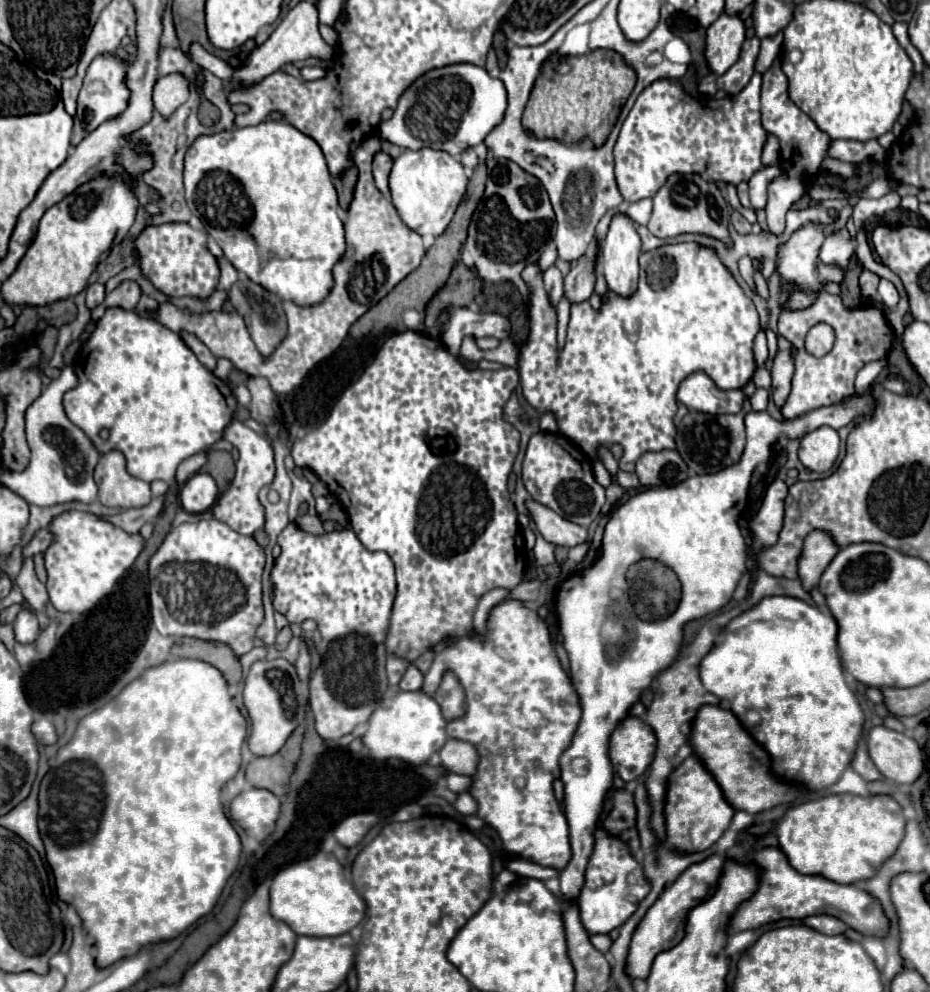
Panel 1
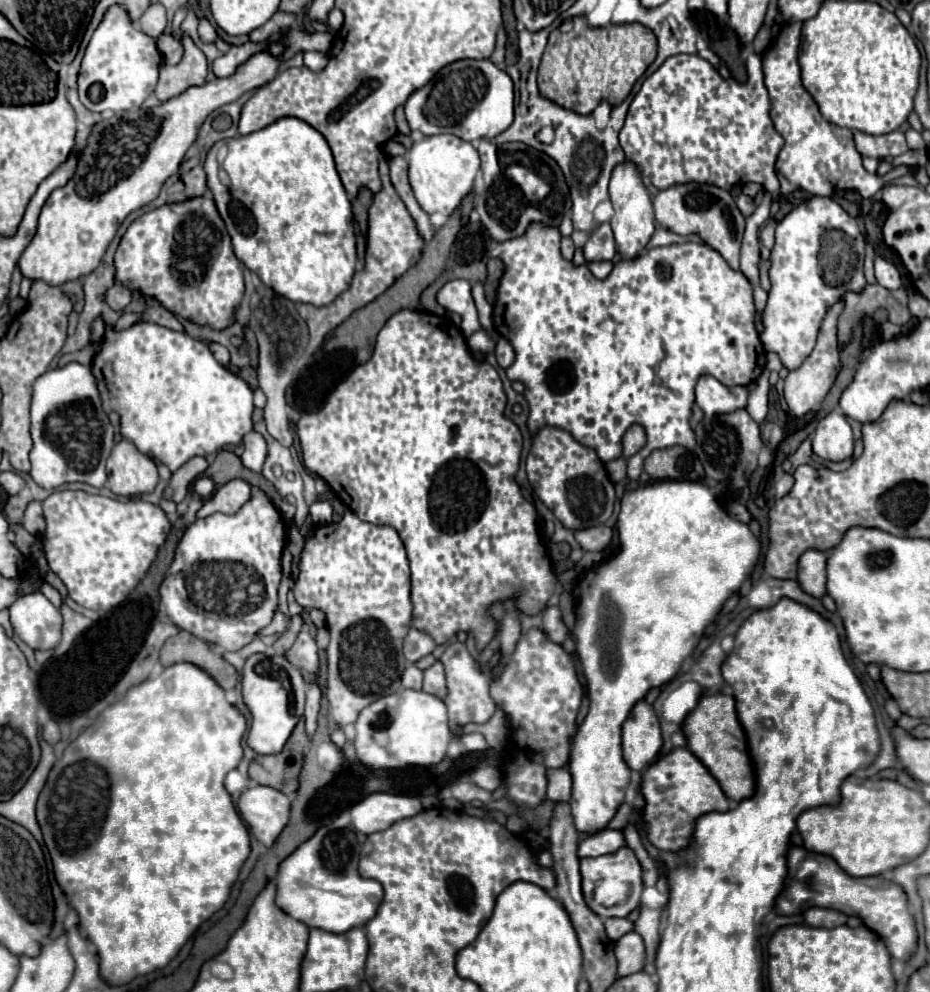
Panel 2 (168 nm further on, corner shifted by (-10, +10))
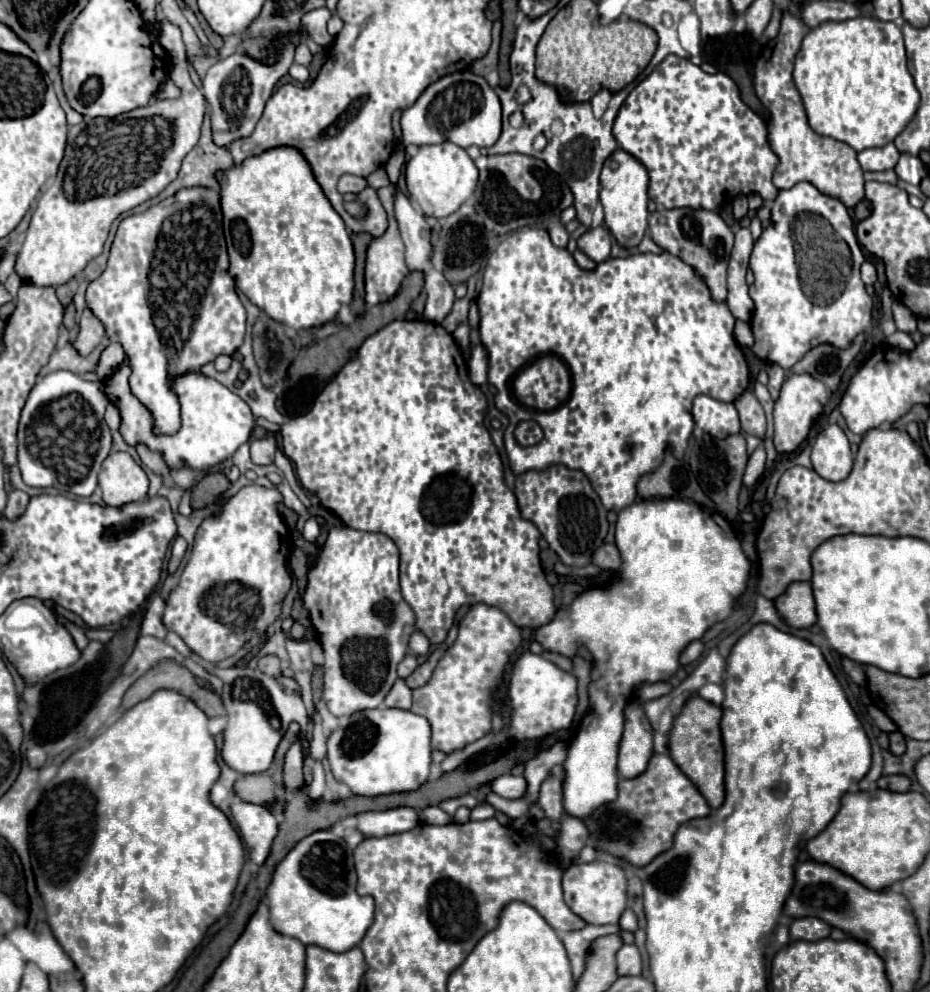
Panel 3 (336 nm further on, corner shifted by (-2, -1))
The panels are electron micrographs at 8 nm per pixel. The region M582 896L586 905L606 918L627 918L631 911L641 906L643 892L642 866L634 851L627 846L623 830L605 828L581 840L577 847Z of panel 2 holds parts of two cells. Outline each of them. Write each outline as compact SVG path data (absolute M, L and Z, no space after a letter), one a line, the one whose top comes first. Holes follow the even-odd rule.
M605 828L581 840L577 847L579 858L599 857L627 846L623 830Z
M624 846L618 851L599 857L579 858L582 896L586 905L599 915L606 918L627 918L631 911L641 906L643 892L642 866L634 851Z

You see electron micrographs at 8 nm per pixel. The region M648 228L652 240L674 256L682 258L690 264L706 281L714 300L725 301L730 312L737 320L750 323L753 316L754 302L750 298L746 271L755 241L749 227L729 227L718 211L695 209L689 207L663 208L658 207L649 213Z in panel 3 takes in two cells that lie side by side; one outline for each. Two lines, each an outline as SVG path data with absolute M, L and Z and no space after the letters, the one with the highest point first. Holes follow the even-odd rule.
M658 207L649 214L648 234L652 234L652 240L663 248L663 251L670 252L682 258L686 264L690 264L704 278L714 300L726 301L727 270L735 244L734 228L726 224L718 211L705 210L705 208Z
M738 227L734 233L735 244L733 244L727 270L727 298L725 302L737 320L750 323L755 306L750 298L746 271L750 266L749 258L755 241L749 227Z

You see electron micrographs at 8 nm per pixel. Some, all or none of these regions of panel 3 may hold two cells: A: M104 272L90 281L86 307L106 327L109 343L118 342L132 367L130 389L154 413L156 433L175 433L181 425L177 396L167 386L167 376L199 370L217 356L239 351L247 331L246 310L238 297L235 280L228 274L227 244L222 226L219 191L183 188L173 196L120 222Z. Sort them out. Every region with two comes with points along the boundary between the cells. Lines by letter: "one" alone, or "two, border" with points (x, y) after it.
A: one

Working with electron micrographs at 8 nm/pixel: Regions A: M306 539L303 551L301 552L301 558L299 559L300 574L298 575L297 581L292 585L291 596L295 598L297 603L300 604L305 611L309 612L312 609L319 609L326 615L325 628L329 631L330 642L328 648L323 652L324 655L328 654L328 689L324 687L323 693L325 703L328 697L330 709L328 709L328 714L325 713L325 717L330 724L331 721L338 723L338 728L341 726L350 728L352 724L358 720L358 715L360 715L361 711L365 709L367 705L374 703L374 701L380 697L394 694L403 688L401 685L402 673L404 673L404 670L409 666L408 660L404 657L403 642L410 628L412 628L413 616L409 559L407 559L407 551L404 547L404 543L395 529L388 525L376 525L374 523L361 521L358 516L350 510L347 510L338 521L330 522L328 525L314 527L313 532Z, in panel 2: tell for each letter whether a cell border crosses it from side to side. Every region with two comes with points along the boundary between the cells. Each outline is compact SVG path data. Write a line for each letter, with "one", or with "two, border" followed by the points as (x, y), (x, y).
A: one

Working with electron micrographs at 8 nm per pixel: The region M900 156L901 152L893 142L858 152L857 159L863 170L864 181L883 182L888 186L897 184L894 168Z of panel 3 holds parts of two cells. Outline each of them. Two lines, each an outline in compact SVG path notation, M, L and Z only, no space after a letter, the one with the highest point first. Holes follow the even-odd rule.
M893 142L886 146L867 148L857 153L857 159L863 171L886 171L894 169L901 152Z
M894 169L886 171L863 171L864 181L876 181L887 183L888 186L897 184L897 176Z

